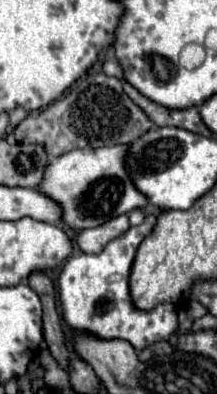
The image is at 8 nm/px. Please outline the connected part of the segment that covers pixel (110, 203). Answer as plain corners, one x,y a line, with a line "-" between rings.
98,147
98,149
78,149
70,151
66,155
60,155
58,159
52,159
50,165
46,167
46,175
42,181
40,191
52,197
62,205
62,221
70,225
72,229
88,229
88,227
98,227
122,213
128,213
132,209
144,209
148,205
146,195
142,195
136,187
134,181
130,179
126,171
126,147

